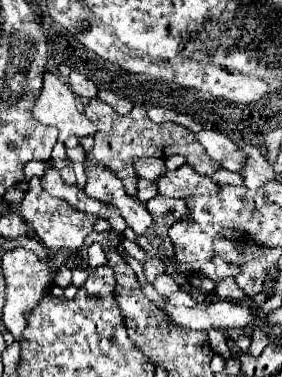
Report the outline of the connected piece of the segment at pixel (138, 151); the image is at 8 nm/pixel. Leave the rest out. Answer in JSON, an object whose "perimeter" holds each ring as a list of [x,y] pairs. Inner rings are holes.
{"perimeter":[[[91,99],[85,105],[83,111],[97,127],[95,133],[95,147],[87,153],[87,161],[91,165],[99,163],[105,169],[113,171],[125,185],[125,191],[129,197],[137,199],[137,181],[139,175],[133,169],[133,163],[141,157],[159,157],[159,159],[167,159],[171,155],[183,155],[187,159],[187,165],[197,171],[199,175],[213,175],[215,171],[221,169],[219,161],[213,161],[207,151],[203,149],[203,145],[195,139],[195,135],[175,123],[163,123],[157,125],[147,117],[145,107],[133,107],[133,111],[129,115],[117,115],[113,111],[113,107],[109,107],[107,103],[103,103],[101,99]],[[135,109],[143,109],[143,111],[135,111]]]}

